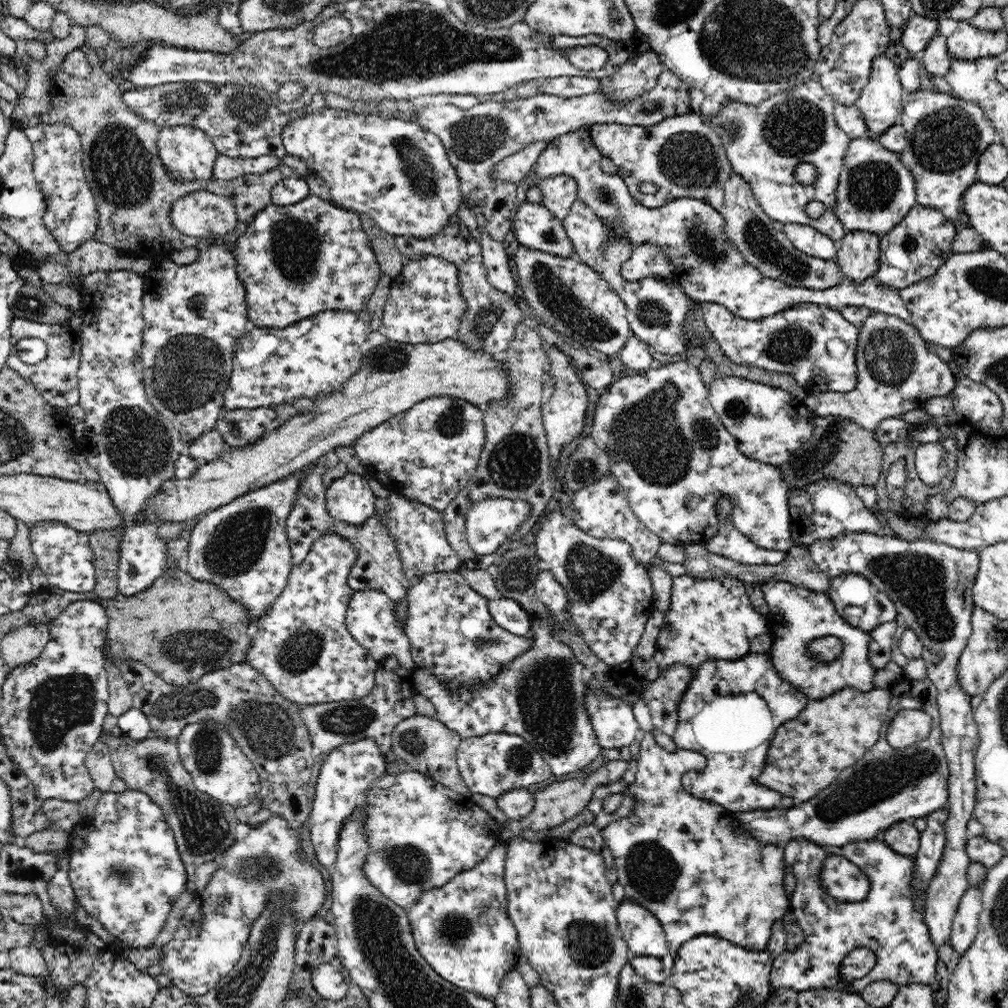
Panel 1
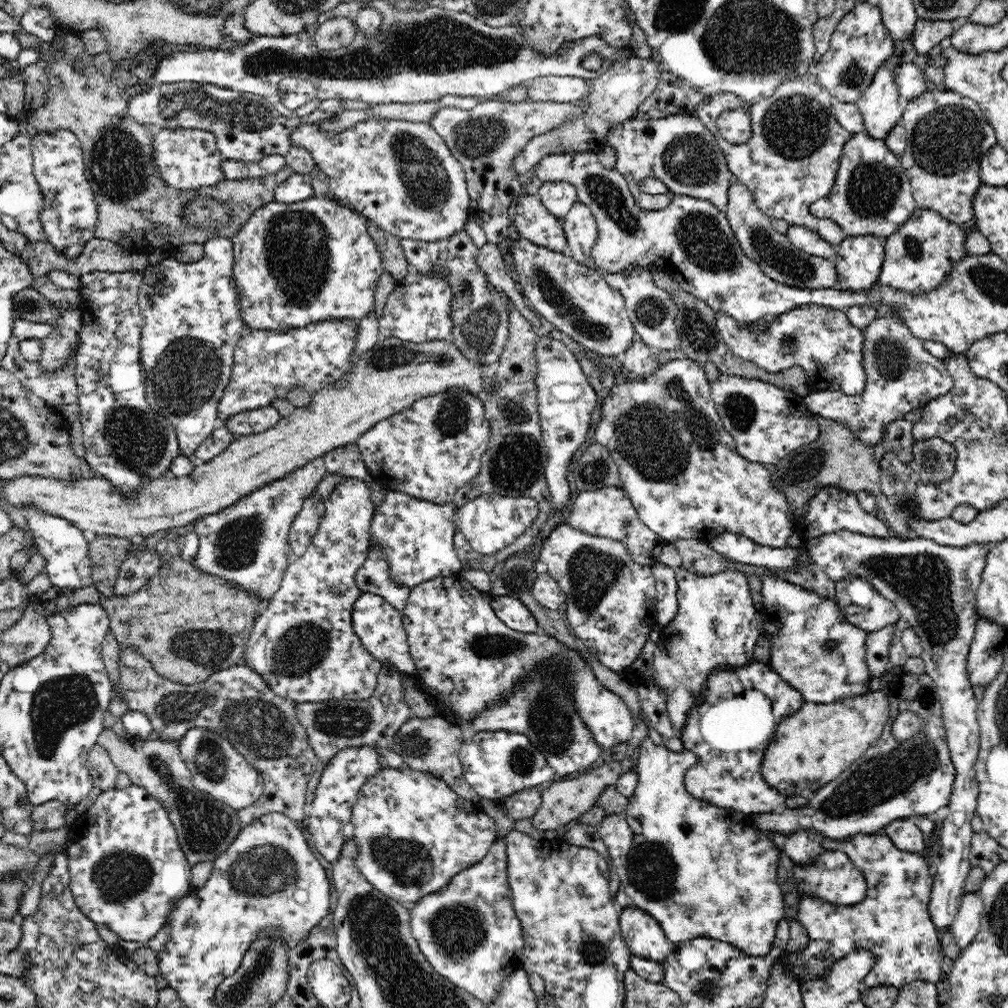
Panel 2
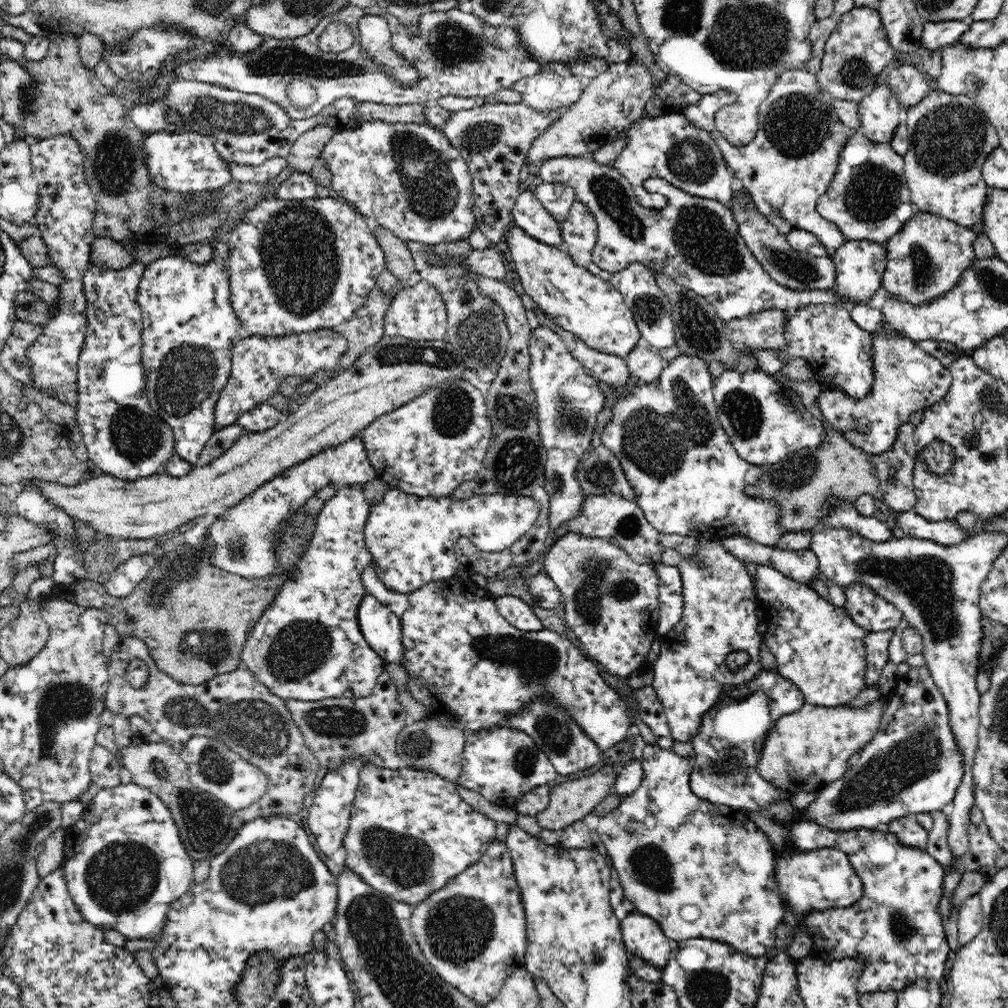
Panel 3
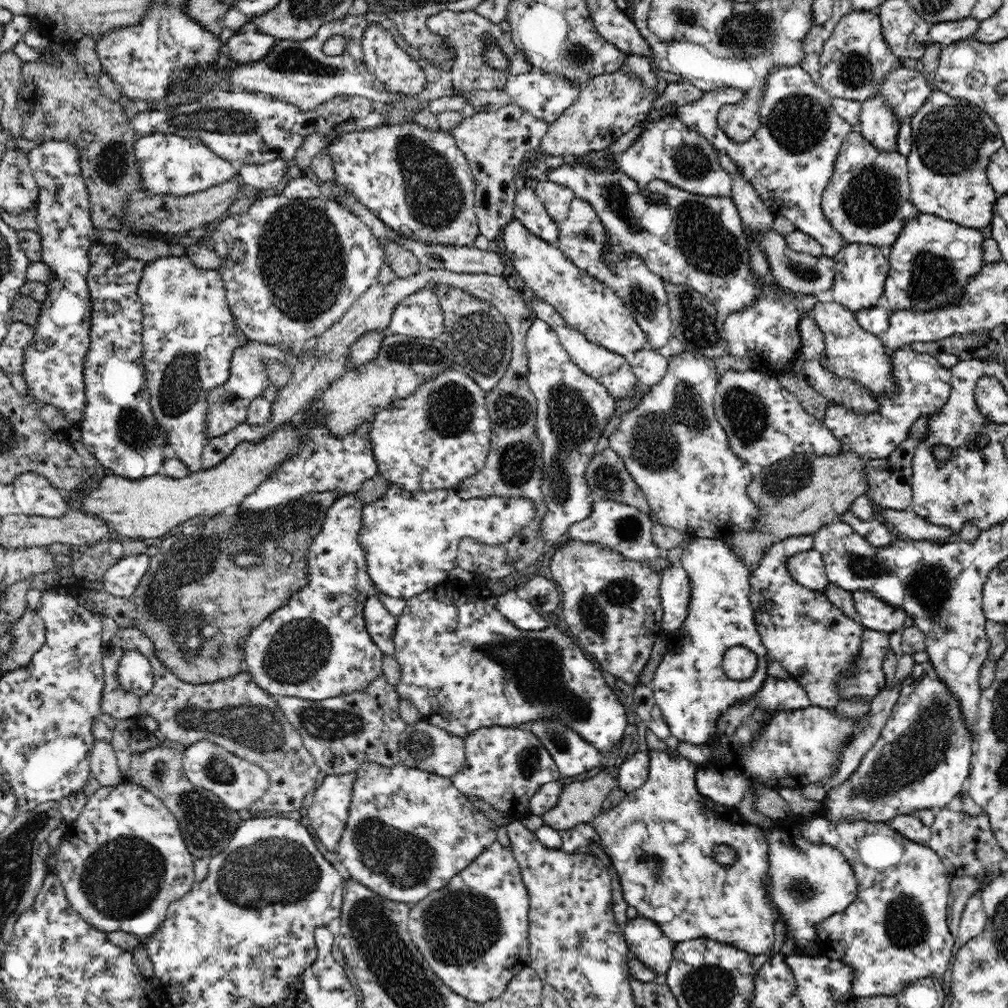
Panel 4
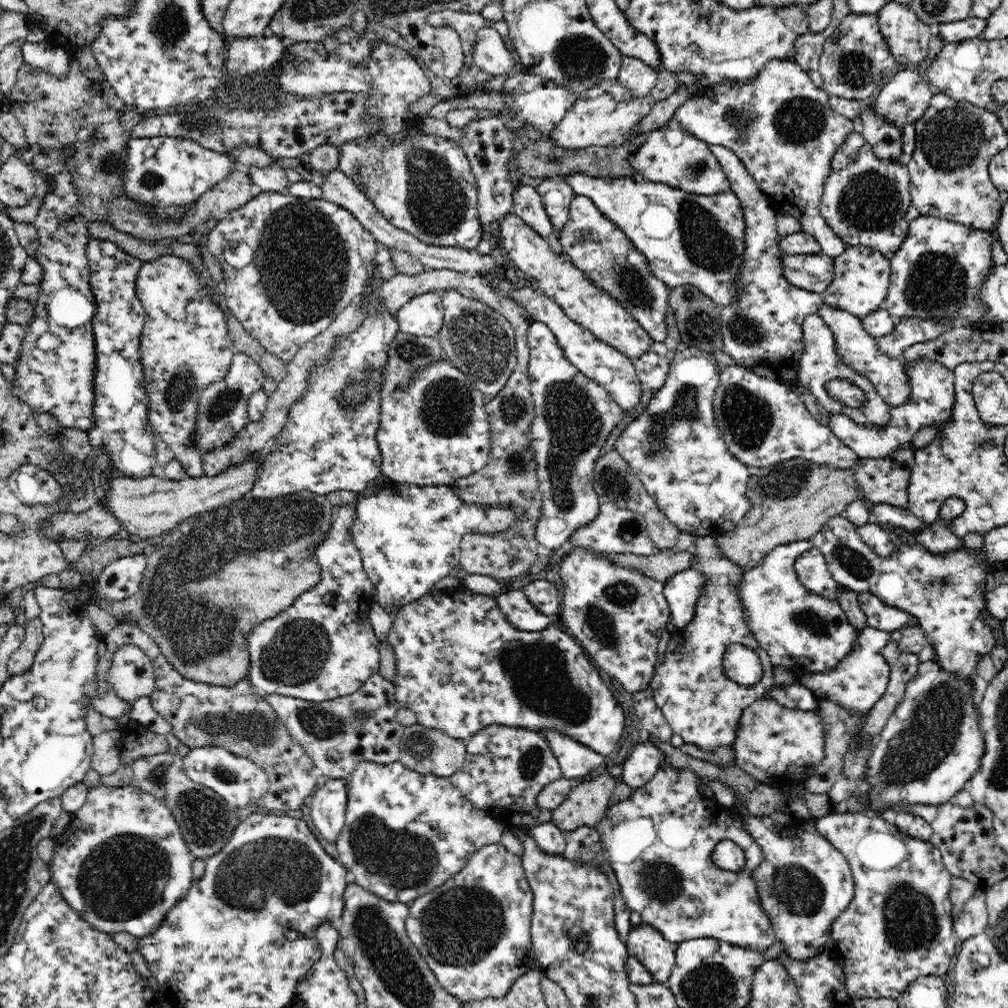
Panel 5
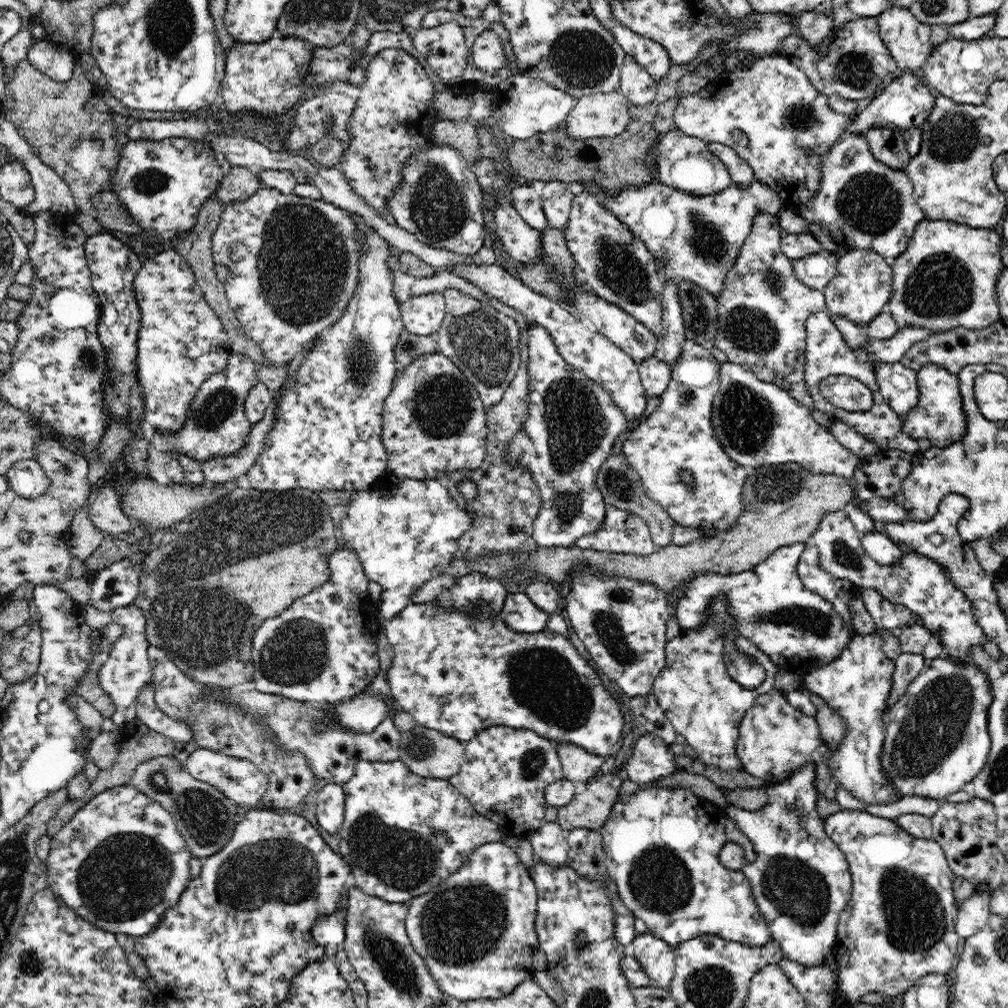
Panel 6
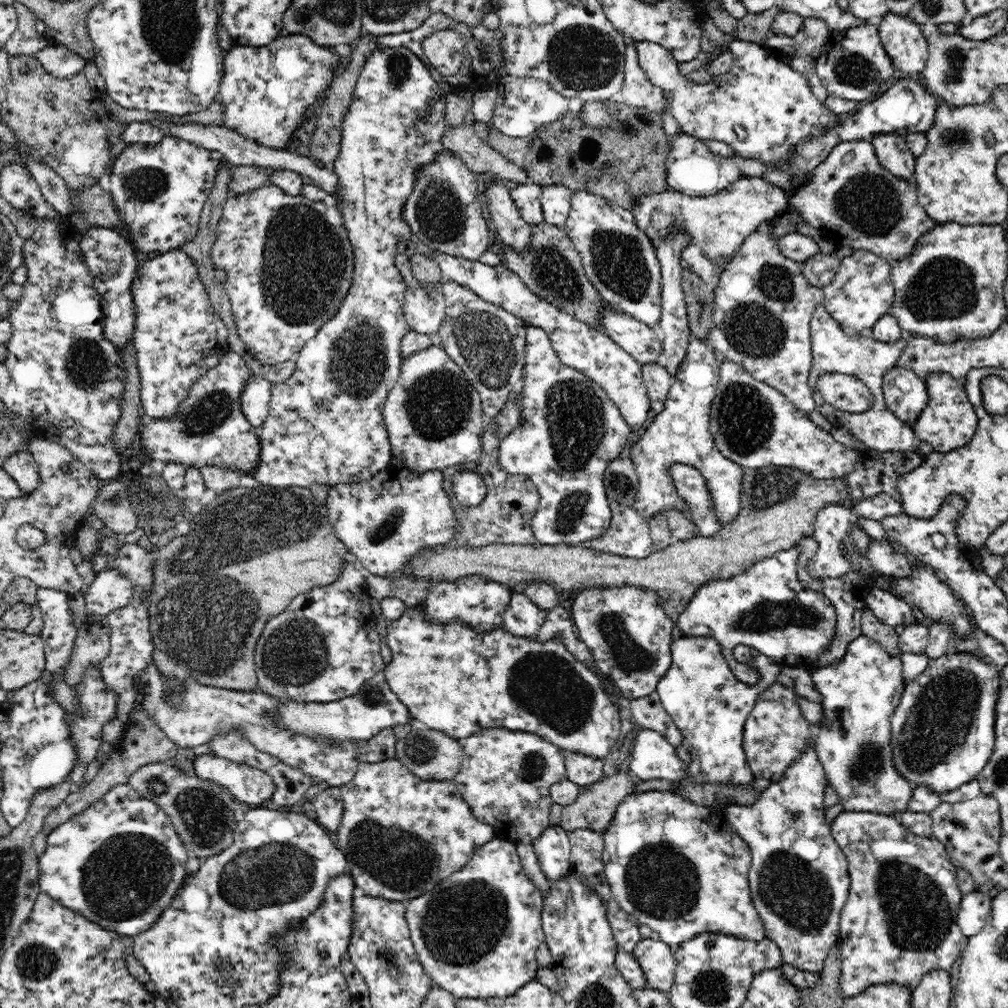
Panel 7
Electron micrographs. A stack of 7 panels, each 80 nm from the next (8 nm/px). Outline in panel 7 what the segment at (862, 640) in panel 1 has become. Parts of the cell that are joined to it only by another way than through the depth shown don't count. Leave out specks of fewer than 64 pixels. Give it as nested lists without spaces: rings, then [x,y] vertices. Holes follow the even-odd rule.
[[[794,545],[756,562],[742,574],[726,580],[714,579],[704,583],[680,613],[676,622],[678,628],[684,636],[714,637],[729,664],[735,659],[736,646],[746,645],[760,651],[777,665],[804,668],[810,672],[820,654],[824,654],[824,650],[828,650],[828,646],[832,644],[832,638],[836,634],[837,616],[834,605],[824,594],[804,588],[797,577],[796,560],[798,547]]]

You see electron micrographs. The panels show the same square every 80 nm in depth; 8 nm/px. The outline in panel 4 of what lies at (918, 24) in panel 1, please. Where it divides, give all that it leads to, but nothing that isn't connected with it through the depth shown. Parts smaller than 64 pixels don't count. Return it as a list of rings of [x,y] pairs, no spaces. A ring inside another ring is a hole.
[[[971,16],[957,21],[934,23],[929,30],[929,41],[930,44],[940,46],[950,45],[972,37],[978,27],[979,21]]]

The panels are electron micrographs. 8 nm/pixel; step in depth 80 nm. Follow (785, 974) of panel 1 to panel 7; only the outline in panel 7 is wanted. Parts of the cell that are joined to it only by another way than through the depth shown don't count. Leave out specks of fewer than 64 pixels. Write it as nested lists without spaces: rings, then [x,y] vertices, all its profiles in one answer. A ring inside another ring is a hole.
[[[843,810],[831,824],[831,835],[846,855],[851,880],[839,920],[839,989],[844,998],[856,996],[876,984],[915,987],[930,970],[949,971],[961,955],[960,944],[964,944],[964,935],[957,923],[963,894],[955,879],[956,867],[944,843],[934,837],[916,836],[897,816],[873,812]]]

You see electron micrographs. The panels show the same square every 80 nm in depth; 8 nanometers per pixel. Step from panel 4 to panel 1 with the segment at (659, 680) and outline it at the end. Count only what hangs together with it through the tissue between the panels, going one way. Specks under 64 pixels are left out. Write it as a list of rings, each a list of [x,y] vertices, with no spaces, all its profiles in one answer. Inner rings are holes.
[[[680,576],[680,577],[673,577],[672,579],[672,588],[671,588],[671,605],[670,608],[668,609],[668,612],[664,615],[664,619],[663,619],[663,623],[660,626],[660,634],[658,635],[657,638],[657,651],[655,652],[656,657],[657,657],[657,664],[659,667],[660,672],[662,672],[666,667],[675,665],[676,663],[680,663],[682,665],[686,665],[688,667],[690,667],[690,673],[692,673],[692,678],[690,678],[690,681],[693,679],[693,676],[695,675],[695,670],[704,662],[707,660],[725,660],[725,661],[735,661],[736,659],[742,658],[745,654],[750,653],[750,640],[752,640],[753,638],[756,638],[756,636],[760,636],[760,634],[764,634],[767,632],[767,624],[766,624],[766,619],[764,618],[764,615],[761,615],[760,613],[758,613],[757,611],[754,611],[754,607],[752,607],[752,603],[750,603],[750,598],[746,595],[746,589],[744,588],[744,585],[746,585],[746,583],[744,583],[742,580],[738,579],[738,578],[730,578],[728,576],[724,576],[724,577],[720,577],[720,578],[713,578],[713,579],[702,579],[698,576]]]

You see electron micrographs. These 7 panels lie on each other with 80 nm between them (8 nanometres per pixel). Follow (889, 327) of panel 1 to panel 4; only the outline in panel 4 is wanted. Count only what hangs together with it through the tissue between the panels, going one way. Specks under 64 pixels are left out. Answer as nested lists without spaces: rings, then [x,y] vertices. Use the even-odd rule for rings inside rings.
[[[908,345],[897,348],[889,355],[892,363],[892,379],[898,387],[896,396],[877,396],[879,407],[869,413],[860,413],[838,403],[825,402],[822,422],[839,438],[843,445],[858,453],[862,460],[888,458],[896,447],[910,435],[909,430],[920,416],[929,417],[950,398],[952,375],[929,354],[912,351]]]

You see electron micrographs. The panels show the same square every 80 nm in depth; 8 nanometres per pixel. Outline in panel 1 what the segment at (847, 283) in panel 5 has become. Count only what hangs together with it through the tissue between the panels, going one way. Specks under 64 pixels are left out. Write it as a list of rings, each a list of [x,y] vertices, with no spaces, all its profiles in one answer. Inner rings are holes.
[[[866,231],[847,232],[838,242],[838,255],[835,261],[845,281],[862,284],[864,280],[877,275],[880,268],[880,239],[876,233]]]

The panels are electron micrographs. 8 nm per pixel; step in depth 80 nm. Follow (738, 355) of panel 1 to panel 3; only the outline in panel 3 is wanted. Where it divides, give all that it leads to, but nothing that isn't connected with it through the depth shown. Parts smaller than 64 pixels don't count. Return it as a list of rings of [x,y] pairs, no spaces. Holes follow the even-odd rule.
[[[826,303],[808,305],[797,309],[788,318],[784,332],[787,343],[781,351],[774,351],[774,349],[760,351],[758,349],[747,354],[756,358],[759,369],[773,376],[776,372],[791,364],[793,358],[803,358],[812,368],[814,381],[820,385],[822,390],[836,387],[836,389],[842,389],[848,397],[856,399],[862,399],[870,394],[870,390],[874,386],[871,332],[863,330],[852,321],[848,306]]]

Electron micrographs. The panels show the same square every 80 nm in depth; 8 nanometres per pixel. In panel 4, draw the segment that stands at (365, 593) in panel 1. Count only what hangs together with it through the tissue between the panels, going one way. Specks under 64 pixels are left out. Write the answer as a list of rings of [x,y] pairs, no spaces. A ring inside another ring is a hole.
[[[370,594],[363,608],[366,630],[376,646],[386,654],[394,656],[396,645],[394,645],[394,632],[396,632],[397,617],[383,605],[376,596]]]

